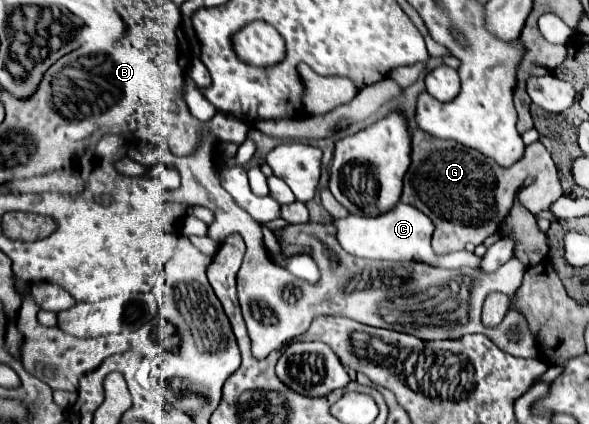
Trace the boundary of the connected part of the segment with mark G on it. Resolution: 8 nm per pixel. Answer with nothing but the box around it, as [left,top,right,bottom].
[402,129,558,255]

